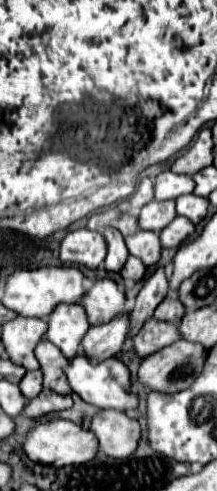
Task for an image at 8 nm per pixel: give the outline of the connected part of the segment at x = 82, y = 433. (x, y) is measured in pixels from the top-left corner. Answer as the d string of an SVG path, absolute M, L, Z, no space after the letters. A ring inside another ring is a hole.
M53 419L53 421L43 421L35 429L31 429L25 435L23 449L31 457L31 461L37 461L37 463L49 465L49 467L65 467L65 465L81 465L81 463L91 461L97 455L99 441L93 433L89 433L87 429L83 429L71 421Z

